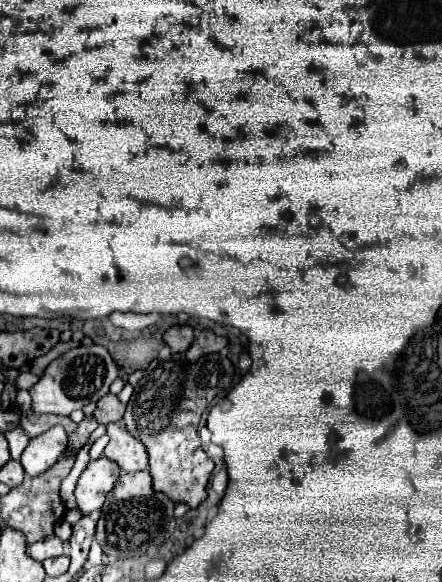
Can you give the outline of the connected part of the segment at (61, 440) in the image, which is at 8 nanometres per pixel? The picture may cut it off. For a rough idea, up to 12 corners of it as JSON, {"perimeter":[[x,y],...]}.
{"perimeter":[[62,426],[32,438],[20,458],[30,478],[58,462],[68,446]]}

